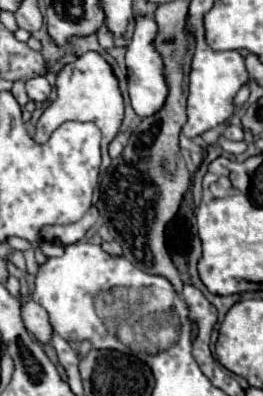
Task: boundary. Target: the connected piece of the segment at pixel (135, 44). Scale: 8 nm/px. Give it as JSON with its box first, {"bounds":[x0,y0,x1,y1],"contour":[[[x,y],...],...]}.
{"bounds":[126,16,168,118],"contour":[[[136,16],[134,18],[136,28],[132,42],[126,48],[126,66],[128,66],[128,92],[130,92],[130,102],[132,108],[138,116],[148,118],[164,106],[168,98],[168,84],[164,78],[164,60],[160,58],[160,52],[154,46],[156,40],[156,20],[152,16]]]}

